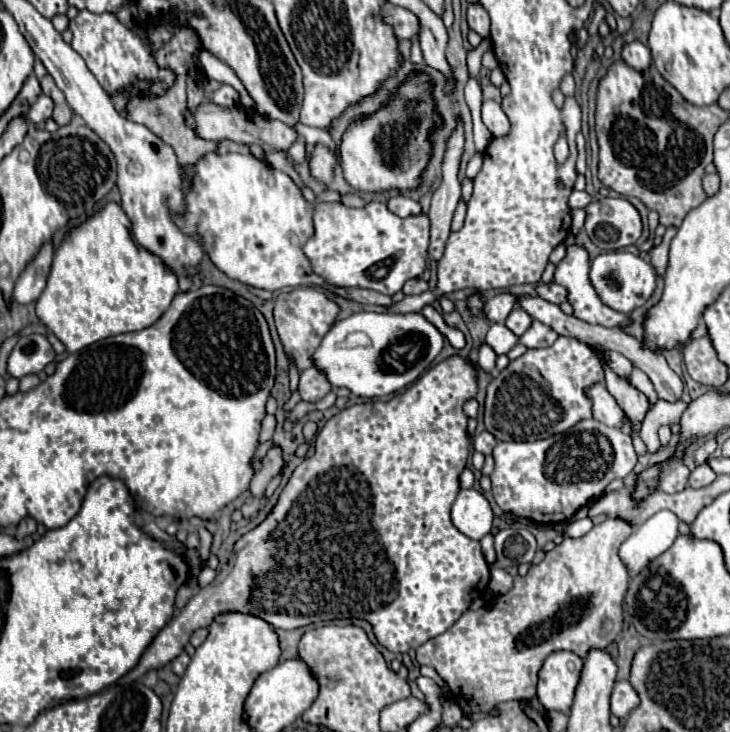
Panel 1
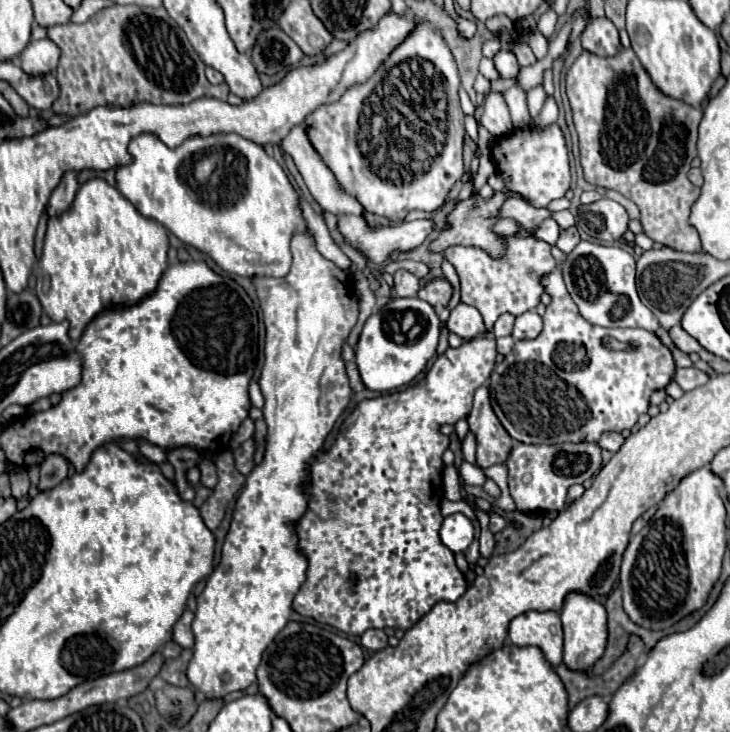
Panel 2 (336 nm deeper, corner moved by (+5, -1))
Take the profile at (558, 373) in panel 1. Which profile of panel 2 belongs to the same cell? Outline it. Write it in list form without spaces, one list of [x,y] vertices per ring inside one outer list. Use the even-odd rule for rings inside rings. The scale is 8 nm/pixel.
[[[560,267],[544,277],[546,293],[552,295],[552,303],[544,313],[544,329],[536,339],[516,341],[514,349],[504,357],[490,375],[490,397],[492,409],[498,415],[504,429],[522,443],[532,445],[558,445],[558,443],[596,443],[606,431],[632,429],[642,413],[648,411],[650,395],[664,389],[674,377],[672,353],[662,341],[646,329],[606,329],[588,323],[574,307],[566,285],[562,283]],[[614,337],[618,341],[632,343],[634,351],[612,351],[602,341]]]

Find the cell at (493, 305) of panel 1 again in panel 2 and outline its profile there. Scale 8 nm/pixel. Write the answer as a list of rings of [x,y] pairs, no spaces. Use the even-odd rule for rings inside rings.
[[[458,303],[450,311],[450,317],[448,317],[446,327],[448,327],[450,333],[458,335],[464,341],[472,341],[474,337],[486,333],[486,327],[484,327],[484,321],[482,321],[480,311],[476,307],[466,305],[466,303]]]

